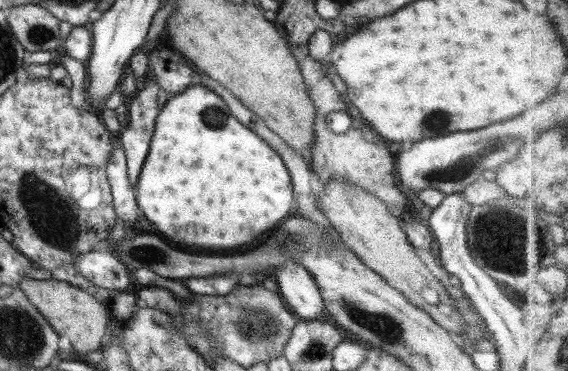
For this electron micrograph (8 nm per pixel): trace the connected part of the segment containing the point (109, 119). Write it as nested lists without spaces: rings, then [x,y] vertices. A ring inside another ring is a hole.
[[[148,79],[144,82],[144,86],[138,92],[133,94],[132,98],[125,98],[119,91],[111,93],[104,99],[103,105],[100,105],[97,116],[100,121],[107,128],[107,131],[116,135],[120,144],[122,145],[124,156],[126,159],[126,172],[127,179],[132,187],[135,189],[136,204],[141,209],[142,214],[146,217],[149,223],[153,223],[153,227],[177,241],[177,243],[185,243],[185,245],[195,245],[195,247],[203,247],[203,249],[211,249],[211,251],[219,251],[219,249],[233,249],[233,247],[239,247],[243,243],[249,243],[253,239],[257,239],[263,231],[269,231],[273,229],[273,225],[281,219],[285,219],[291,215],[291,205],[295,205],[294,191],[292,189],[292,183],[290,180],[289,172],[284,166],[282,159],[279,159],[278,155],[275,155],[273,148],[269,147],[258,135],[251,133],[247,127],[239,125],[229,113],[223,113],[226,105],[223,100],[215,95],[210,89],[203,87],[201,84],[191,83],[182,92],[177,92],[174,96],[170,97],[162,89],[157,87],[157,84],[152,80]],[[121,104],[127,105],[128,121],[123,131],[119,131],[119,122],[117,122],[117,116],[113,113],[113,110]]]

